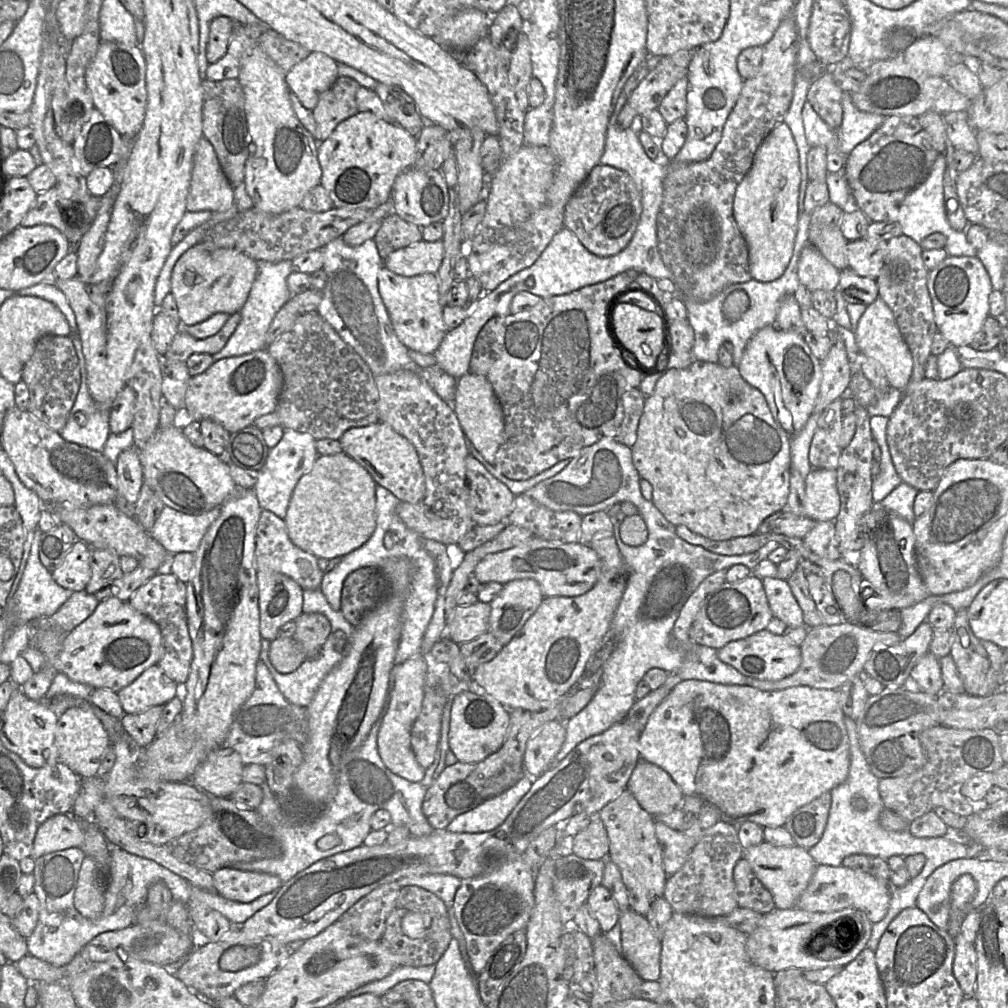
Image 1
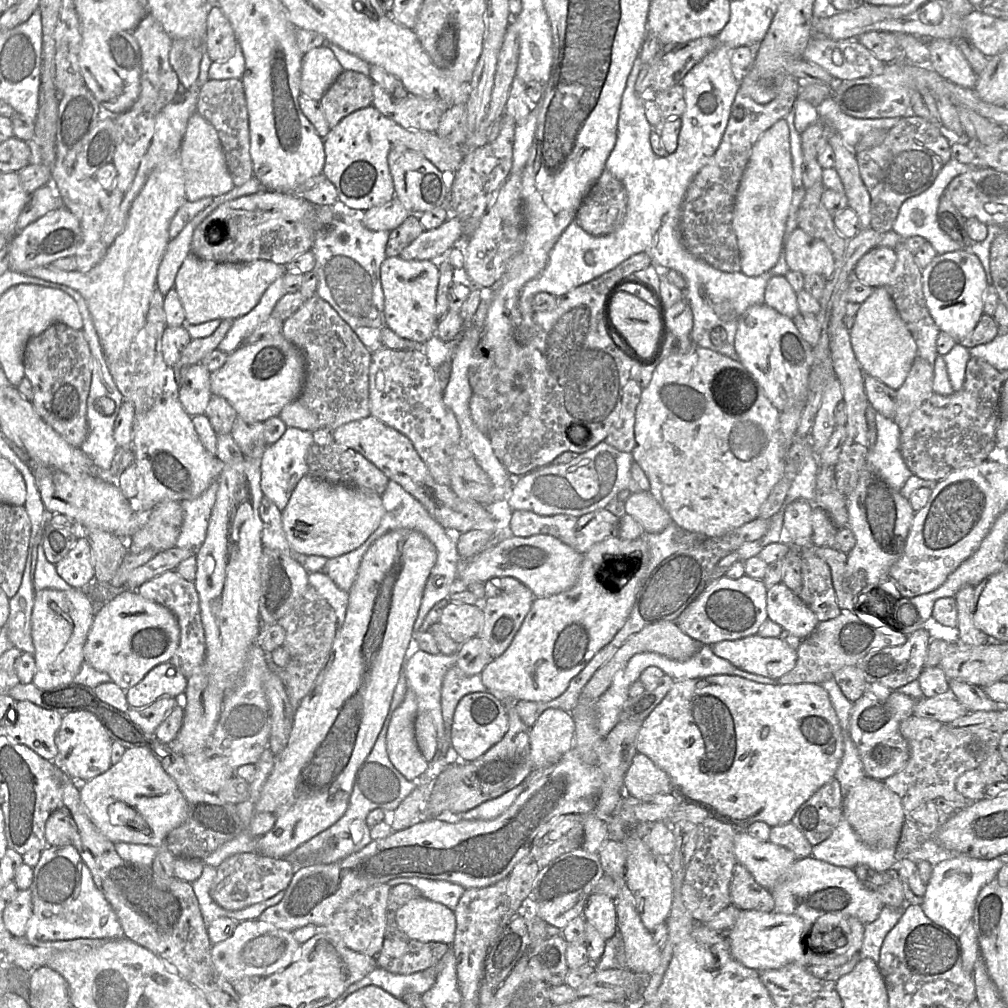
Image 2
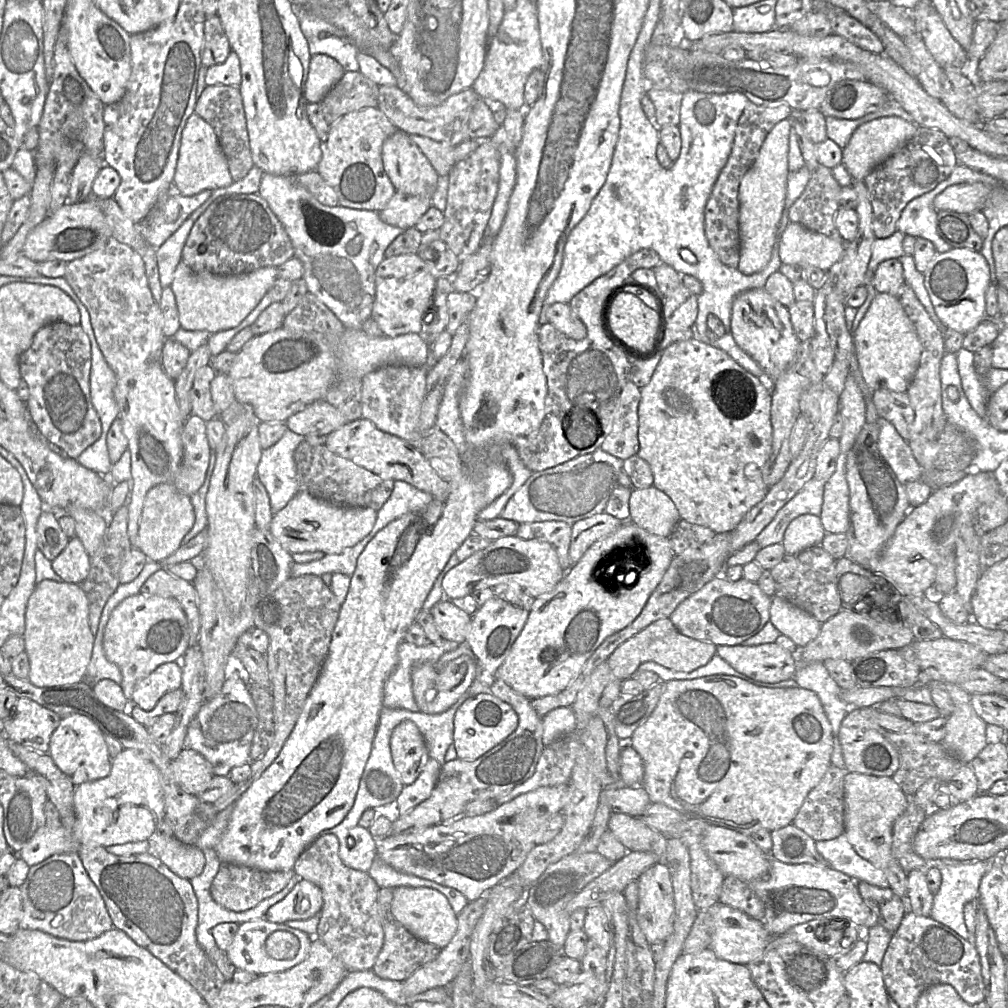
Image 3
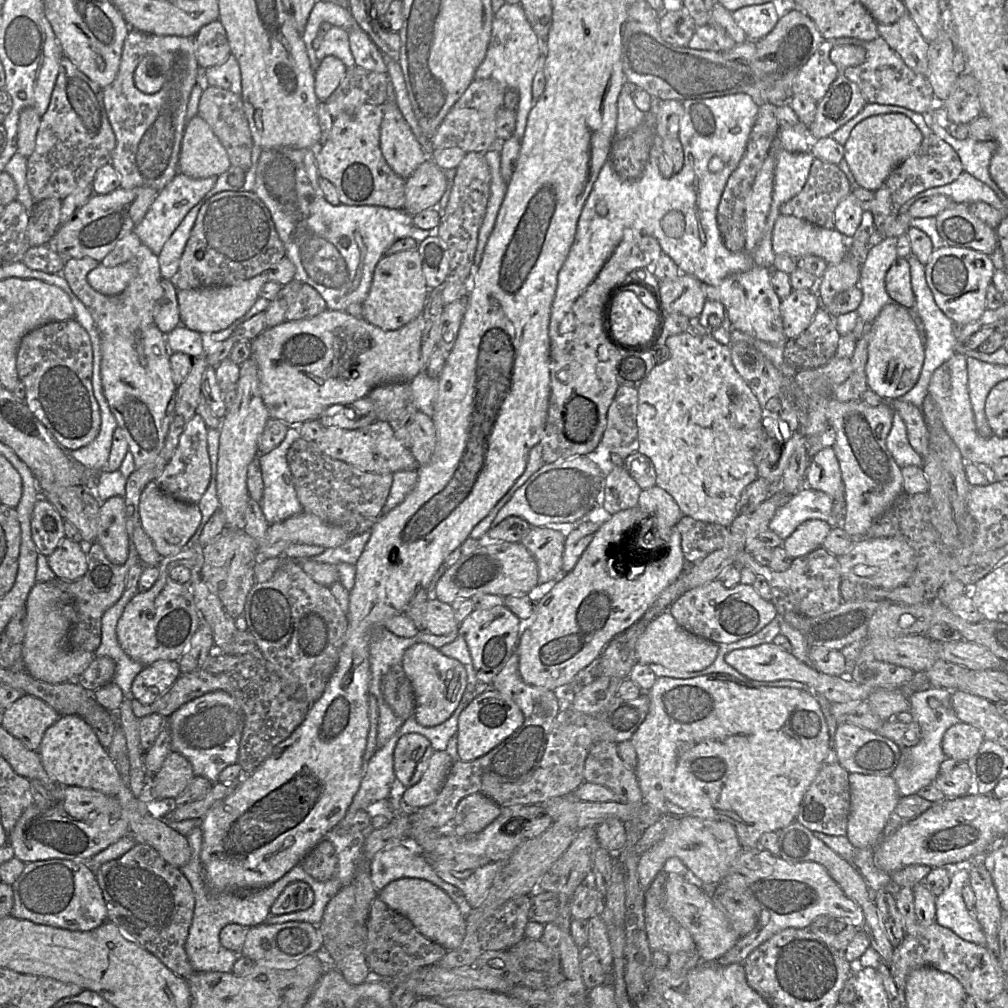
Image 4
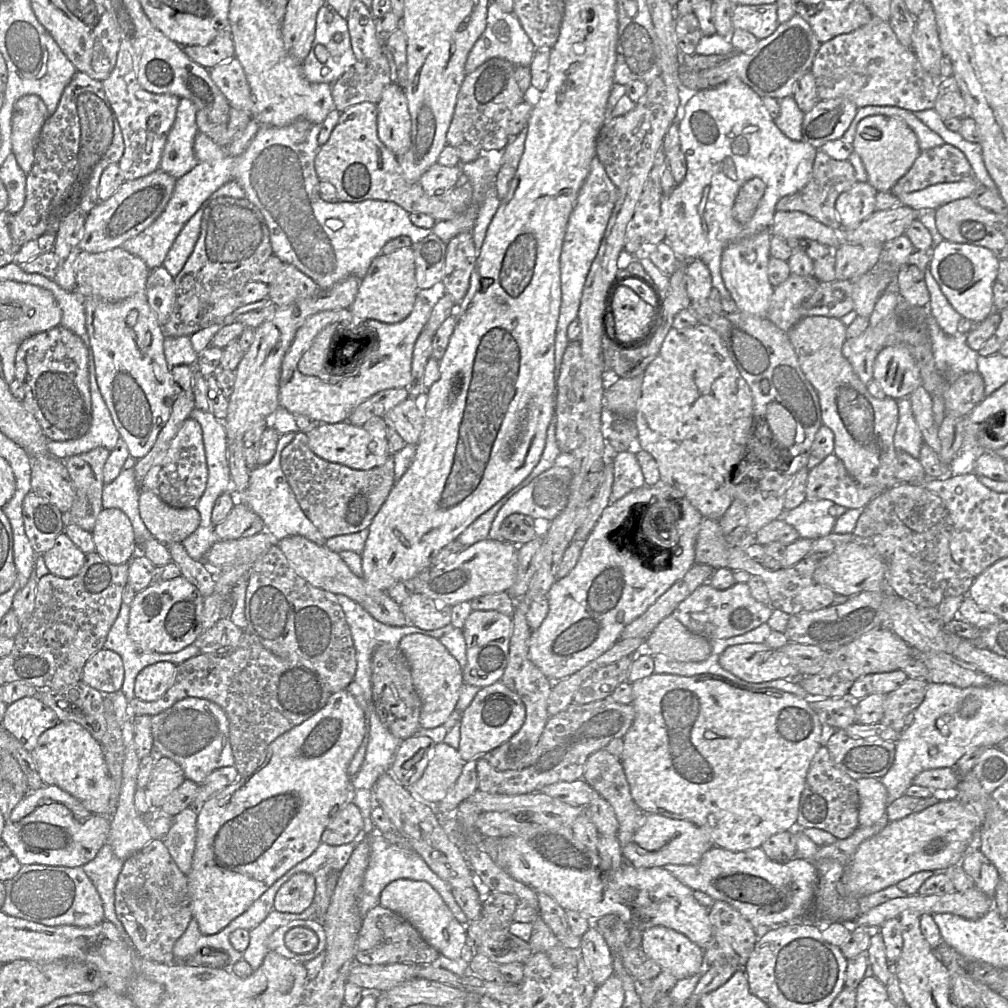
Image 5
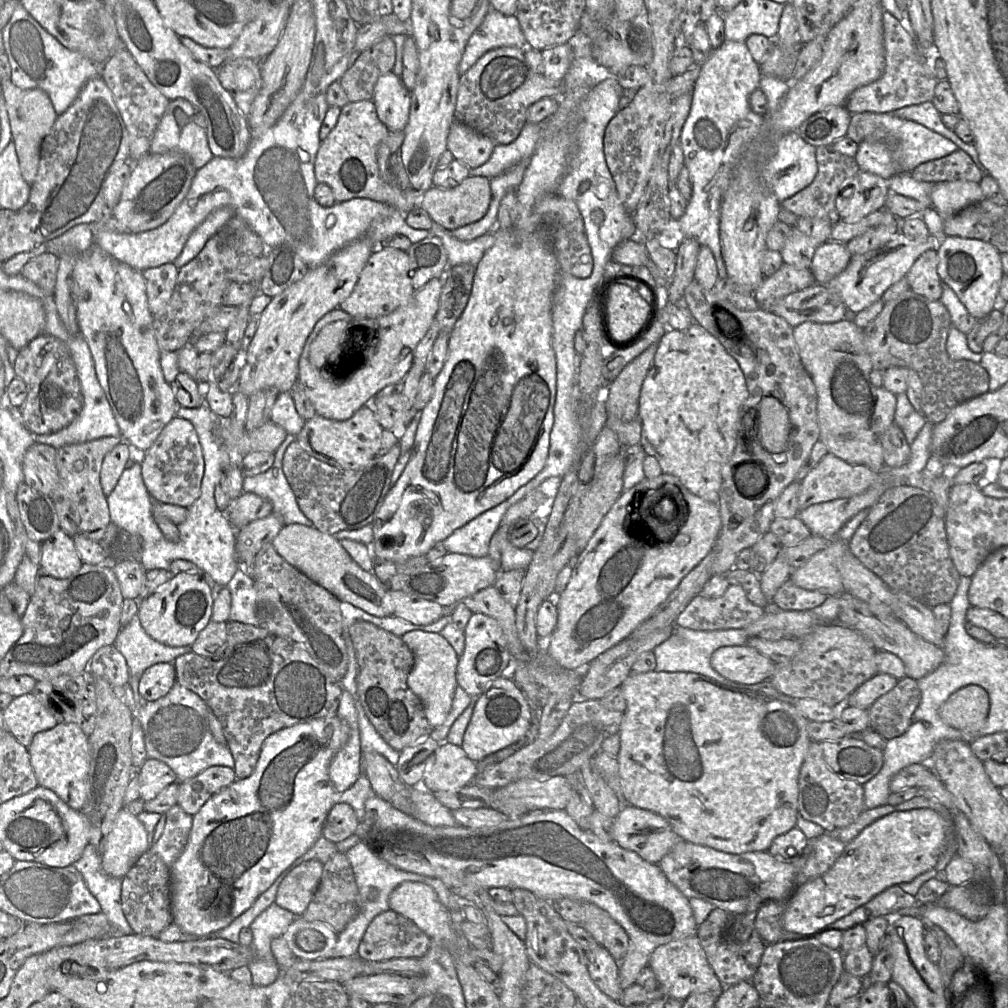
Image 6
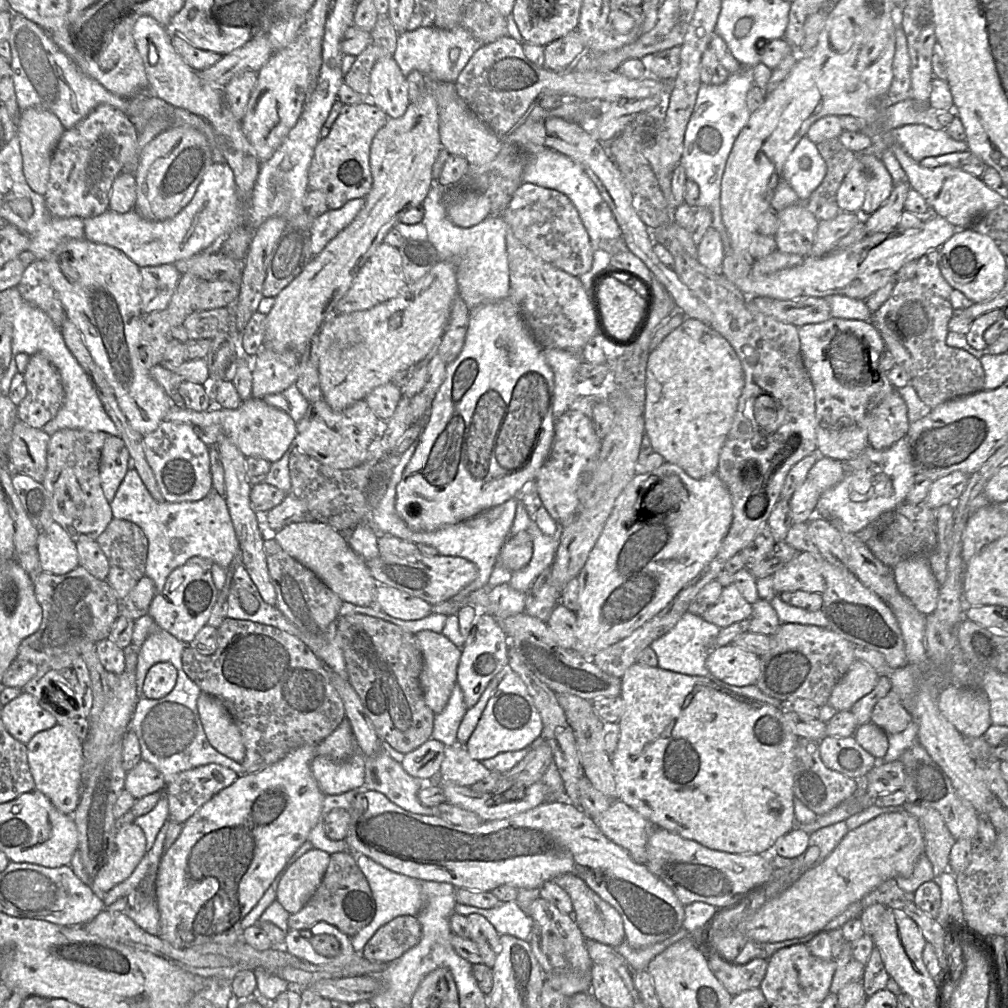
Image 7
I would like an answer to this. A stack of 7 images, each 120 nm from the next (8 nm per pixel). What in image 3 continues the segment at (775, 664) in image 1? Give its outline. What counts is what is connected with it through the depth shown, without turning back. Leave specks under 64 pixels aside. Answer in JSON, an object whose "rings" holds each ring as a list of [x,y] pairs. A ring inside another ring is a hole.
{"rings":[[[776,642],[756,646],[720,645],[716,654],[736,671],[761,682],[775,683],[794,678],[796,654]]]}

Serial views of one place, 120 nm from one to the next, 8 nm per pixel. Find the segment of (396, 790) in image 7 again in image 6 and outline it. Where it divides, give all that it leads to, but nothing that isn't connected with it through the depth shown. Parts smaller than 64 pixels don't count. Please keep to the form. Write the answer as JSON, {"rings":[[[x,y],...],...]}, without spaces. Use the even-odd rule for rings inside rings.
{"rings":[[[422,785],[410,788],[410,798],[414,807],[414,814],[411,816],[421,822],[433,827],[457,826],[452,811],[442,805],[434,794],[426,791]]]}

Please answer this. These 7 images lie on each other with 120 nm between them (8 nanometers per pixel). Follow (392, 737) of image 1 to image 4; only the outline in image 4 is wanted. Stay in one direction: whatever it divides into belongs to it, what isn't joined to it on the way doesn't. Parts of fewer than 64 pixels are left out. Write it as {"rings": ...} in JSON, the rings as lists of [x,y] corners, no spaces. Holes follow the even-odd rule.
{"rings":[[[421,734],[401,736],[394,750],[396,785],[407,788],[416,784],[433,751],[430,741]]]}

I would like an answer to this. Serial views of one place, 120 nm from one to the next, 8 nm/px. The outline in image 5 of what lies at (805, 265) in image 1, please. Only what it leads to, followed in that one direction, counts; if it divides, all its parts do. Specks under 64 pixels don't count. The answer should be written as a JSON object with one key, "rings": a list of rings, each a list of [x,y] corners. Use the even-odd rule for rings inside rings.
{"rings":[[[777,211],[771,232],[772,236],[815,240],[832,250],[842,243],[839,230],[834,230],[800,211]]]}

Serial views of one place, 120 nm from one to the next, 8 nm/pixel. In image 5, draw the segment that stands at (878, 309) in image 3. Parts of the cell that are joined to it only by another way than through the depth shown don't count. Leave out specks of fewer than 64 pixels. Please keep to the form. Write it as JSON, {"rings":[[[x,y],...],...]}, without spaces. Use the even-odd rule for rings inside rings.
{"rings":[[[892,345],[882,349],[874,363],[873,379],[887,397],[895,400],[909,398],[921,385],[916,361],[905,345]]]}

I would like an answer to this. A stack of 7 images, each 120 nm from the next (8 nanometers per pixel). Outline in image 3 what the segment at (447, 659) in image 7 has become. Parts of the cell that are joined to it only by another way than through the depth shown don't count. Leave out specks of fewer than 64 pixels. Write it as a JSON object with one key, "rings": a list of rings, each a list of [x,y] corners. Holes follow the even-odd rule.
{"rings":[[[462,655],[448,662],[443,669],[436,669],[436,663],[423,662],[412,670],[412,689],[419,711],[425,714],[440,714],[452,707],[468,691],[477,678],[477,662],[468,655]]]}

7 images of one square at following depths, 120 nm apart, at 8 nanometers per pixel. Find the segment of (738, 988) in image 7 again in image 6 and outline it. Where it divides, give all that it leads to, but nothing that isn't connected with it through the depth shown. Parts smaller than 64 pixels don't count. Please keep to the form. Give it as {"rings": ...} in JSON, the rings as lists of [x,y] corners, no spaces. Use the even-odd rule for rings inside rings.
{"rings":[[[715,908],[707,919],[698,926],[697,937],[704,950],[707,961],[723,987],[733,986],[742,981],[749,981],[755,975],[766,944],[757,933],[744,941],[728,942],[721,937],[722,928],[730,914]]]}

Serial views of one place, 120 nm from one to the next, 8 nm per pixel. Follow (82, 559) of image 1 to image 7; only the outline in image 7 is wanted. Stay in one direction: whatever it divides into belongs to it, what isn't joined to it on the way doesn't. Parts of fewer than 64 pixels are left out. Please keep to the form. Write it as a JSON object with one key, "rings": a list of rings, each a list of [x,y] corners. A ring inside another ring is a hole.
{"rings":[[[55,522],[39,531],[36,549],[42,572],[64,575],[79,566],[76,543]]]}

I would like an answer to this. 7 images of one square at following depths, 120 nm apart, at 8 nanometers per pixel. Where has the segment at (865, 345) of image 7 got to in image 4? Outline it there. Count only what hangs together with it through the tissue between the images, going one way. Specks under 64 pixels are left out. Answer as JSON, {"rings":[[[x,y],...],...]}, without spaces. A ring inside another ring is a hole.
{"rings":[[[831,397],[828,423],[836,431],[833,446],[840,464],[845,495],[845,514],[841,527],[853,539],[864,538],[875,522],[903,492],[901,468],[886,446],[894,409],[890,402],[872,407],[861,400],[838,401]]]}

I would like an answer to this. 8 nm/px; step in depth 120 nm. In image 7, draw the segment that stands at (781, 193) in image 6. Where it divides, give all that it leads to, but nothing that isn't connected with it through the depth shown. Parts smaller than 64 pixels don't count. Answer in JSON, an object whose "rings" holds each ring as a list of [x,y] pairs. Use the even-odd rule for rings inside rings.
{"rings":[[[805,135],[787,157],[781,178],[790,184],[801,201],[807,201],[826,172],[827,165],[817,145]]]}

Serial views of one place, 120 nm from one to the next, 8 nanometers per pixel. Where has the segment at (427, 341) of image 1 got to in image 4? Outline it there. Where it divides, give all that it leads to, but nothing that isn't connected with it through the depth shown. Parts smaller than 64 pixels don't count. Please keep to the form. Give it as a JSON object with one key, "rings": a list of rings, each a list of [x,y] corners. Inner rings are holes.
{"rings":[[[417,248],[384,255],[375,266],[369,293],[361,303],[363,318],[382,330],[397,330],[423,313],[429,289]]]}

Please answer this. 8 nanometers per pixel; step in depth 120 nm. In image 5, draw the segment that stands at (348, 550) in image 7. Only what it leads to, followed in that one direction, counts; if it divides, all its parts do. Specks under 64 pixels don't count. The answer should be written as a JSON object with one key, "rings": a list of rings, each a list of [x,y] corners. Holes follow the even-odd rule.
{"rings":[[[300,535],[285,537],[276,542],[287,558],[292,569],[313,586],[329,591],[333,594],[343,594],[360,604],[377,621],[395,627],[405,626],[408,623],[405,615],[386,591],[369,584],[363,577],[356,576],[340,557],[340,554],[319,546]]]}

